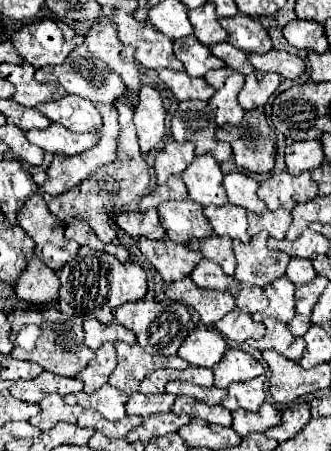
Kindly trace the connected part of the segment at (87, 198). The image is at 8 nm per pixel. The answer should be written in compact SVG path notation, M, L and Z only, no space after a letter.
M117 100L113 106L119 112L119 124L121 124L117 150L115 150L117 152L115 162L105 164L103 168L99 168L99 172L95 172L95 176L91 176L91 180L81 182L73 190L63 192L61 196L55 196L49 202L49 210L55 216L59 216L59 220L69 224L75 216L79 216L79 220L89 224L89 228L105 244L111 244L117 238L115 216L119 212L137 210L137 204L139 204L141 196L145 194L145 190L149 186L149 168L147 168L147 162L141 156L141 150L139 150L139 144L137 144L137 136L135 136L135 126L131 122L133 110L129 106L125 106L123 100Z

